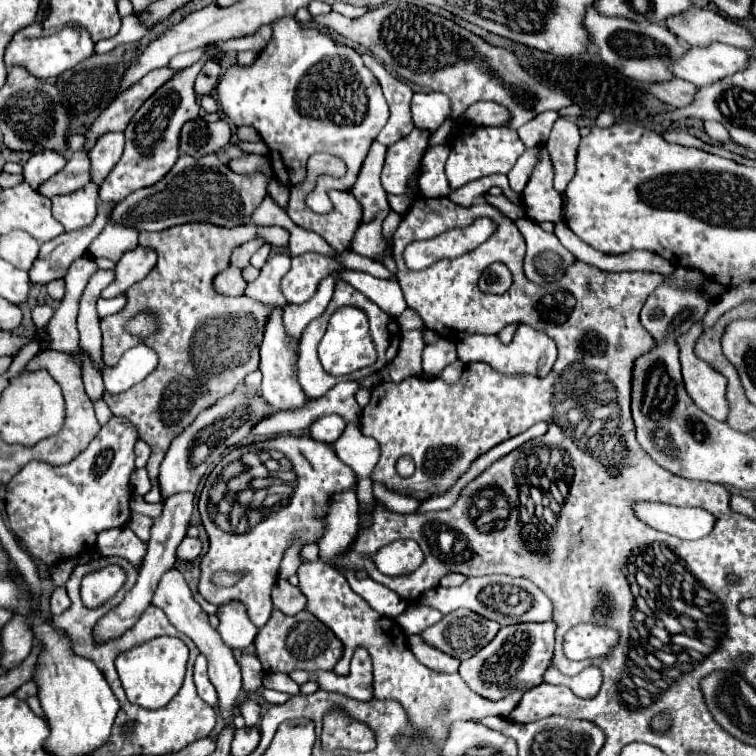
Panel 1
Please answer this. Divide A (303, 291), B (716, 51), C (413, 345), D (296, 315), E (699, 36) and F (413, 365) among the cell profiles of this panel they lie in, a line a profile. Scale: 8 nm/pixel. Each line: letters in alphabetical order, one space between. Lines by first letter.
A
B
C F
D
E

